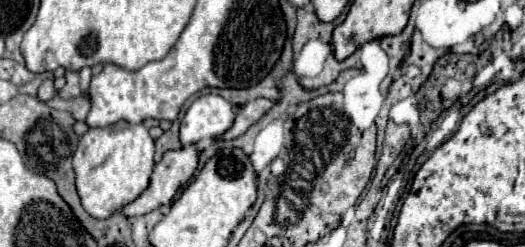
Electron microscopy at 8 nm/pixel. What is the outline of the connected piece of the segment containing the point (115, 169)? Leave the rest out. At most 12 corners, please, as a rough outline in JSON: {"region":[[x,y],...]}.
{"region":[[142,123],[88,129],[72,157],[96,219],[148,187],[154,139]]}

